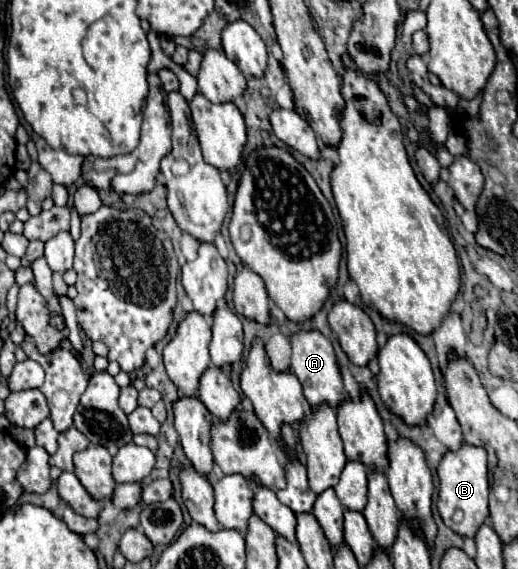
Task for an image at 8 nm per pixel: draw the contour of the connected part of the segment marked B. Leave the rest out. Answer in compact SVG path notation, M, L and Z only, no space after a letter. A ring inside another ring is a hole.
M463 442L459 446L459 450L445 452L439 466L437 466L437 476L439 476L437 510L443 518L443 522L451 530L455 530L457 534L473 538L477 528L489 516L489 508L487 508L489 482L487 482L487 454L485 454L485 448Z

